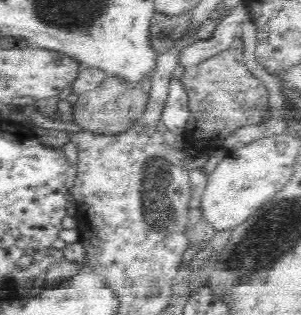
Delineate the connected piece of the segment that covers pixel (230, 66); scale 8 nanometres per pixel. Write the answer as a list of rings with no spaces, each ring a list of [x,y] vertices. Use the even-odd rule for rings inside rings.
[[[235,39],[232,46],[216,56],[185,67],[181,76],[190,96],[192,117],[187,129],[187,141],[200,138],[212,146],[220,147],[236,128],[262,123],[262,112],[268,110],[269,92],[264,84],[252,75],[242,60],[242,40]]]

